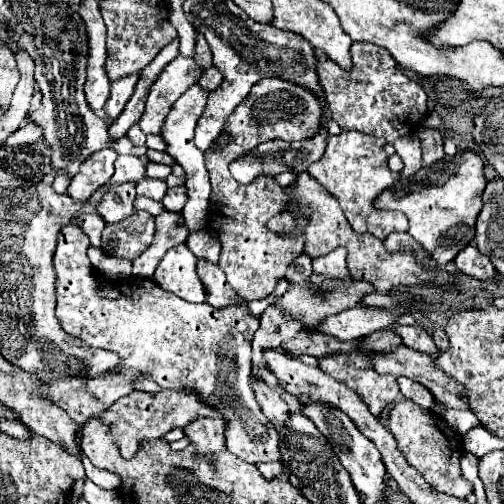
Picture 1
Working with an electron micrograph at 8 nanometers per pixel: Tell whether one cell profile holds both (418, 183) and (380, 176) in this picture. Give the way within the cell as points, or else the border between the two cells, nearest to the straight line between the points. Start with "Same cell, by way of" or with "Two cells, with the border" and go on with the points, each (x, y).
Two cells, with the border (396, 177), (393, 186), (389, 186), (389, 189), (386, 189), (384, 193), (382, 193), (380, 197), (376, 199), (376, 202), (373, 203)

